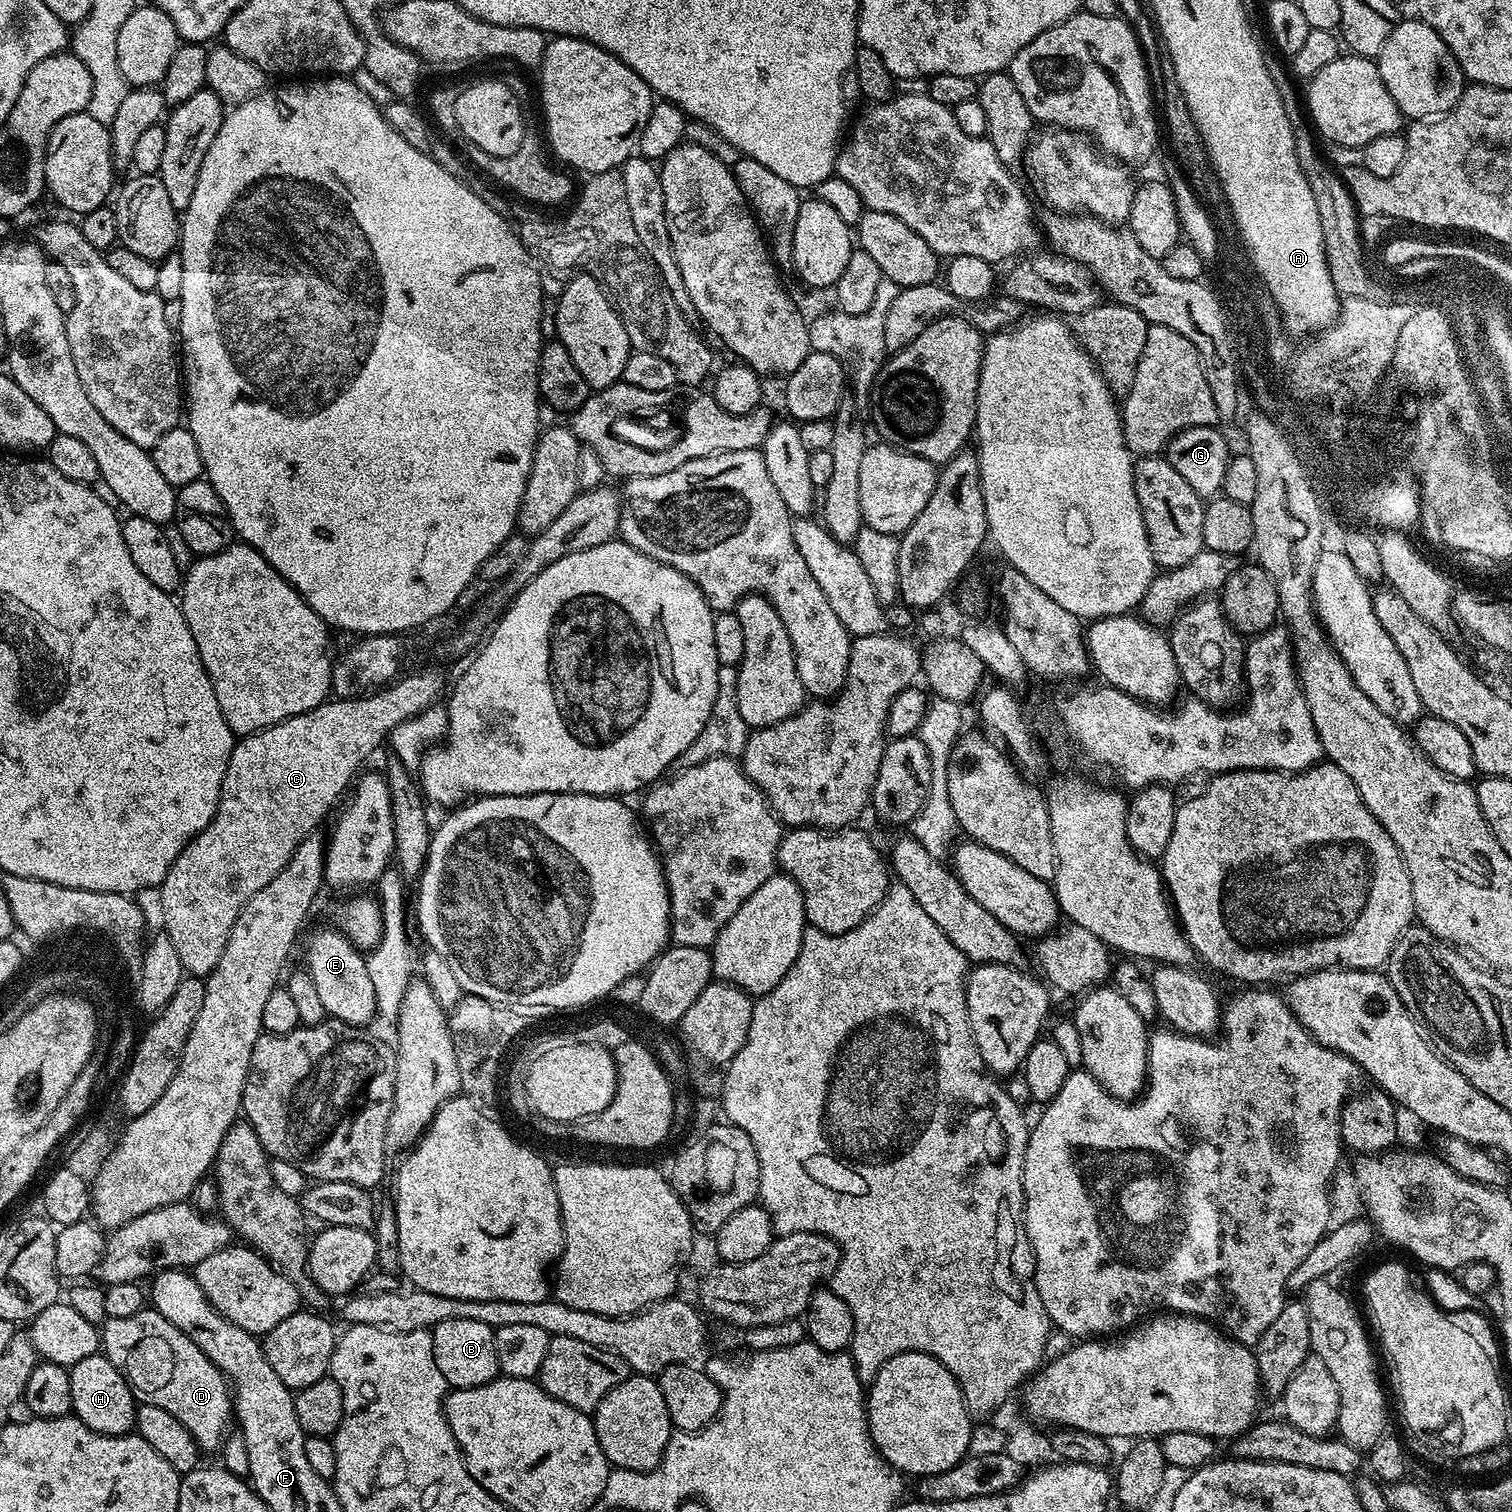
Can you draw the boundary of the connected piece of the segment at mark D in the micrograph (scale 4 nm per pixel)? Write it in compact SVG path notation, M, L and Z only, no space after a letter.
M145 1306L138 1314L130 1314L130 1318L108 1318L102 1325L102 1352L108 1357L108 1360L117 1370L124 1375L128 1385L132 1388L132 1394L140 1404L149 1404L150 1406L162 1406L169 1414L174 1414L186 1430L196 1440L197 1446L205 1453L212 1452L221 1447L225 1436L230 1431L230 1425L234 1420L234 1396L230 1391L230 1385L224 1376L202 1354L194 1342L178 1326L174 1326L162 1314L151 1306Z

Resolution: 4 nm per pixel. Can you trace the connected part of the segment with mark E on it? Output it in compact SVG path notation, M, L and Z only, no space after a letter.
M333 928L312 933L306 944L306 964L324 1010L331 1019L355 1028L364 1028L377 1017L377 998L371 983L368 961L342 932Z

